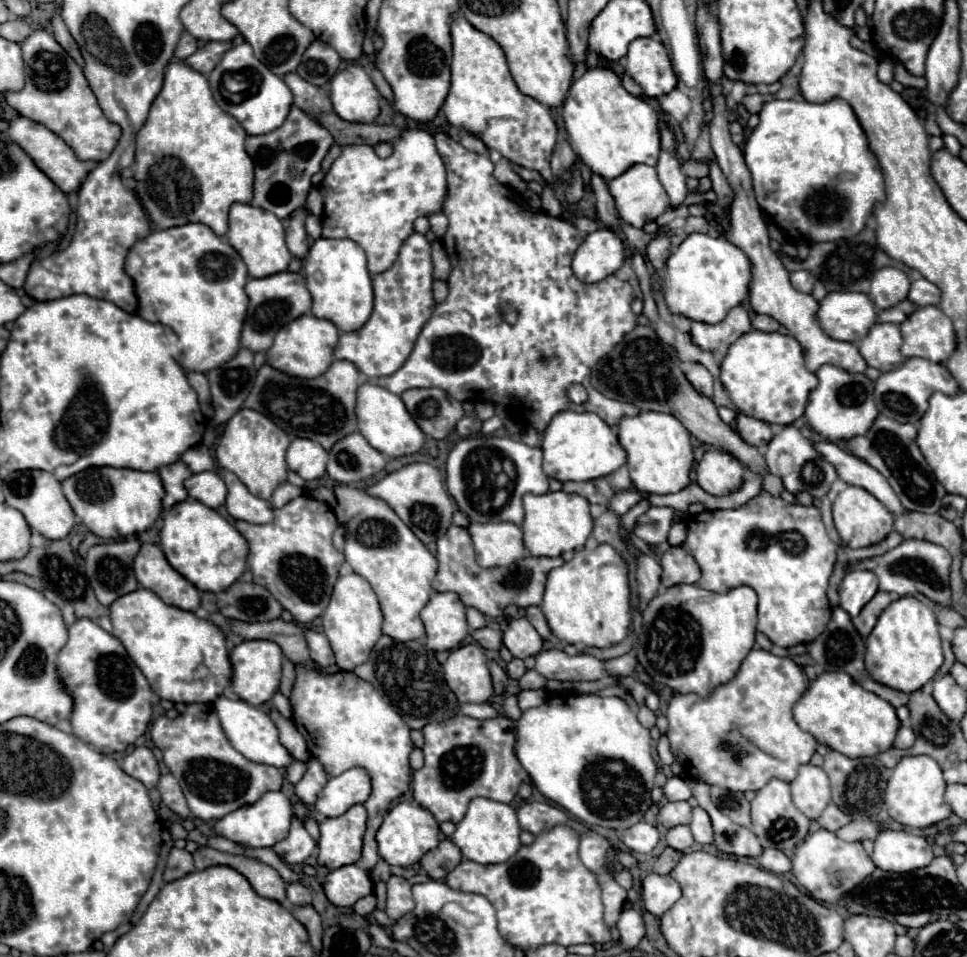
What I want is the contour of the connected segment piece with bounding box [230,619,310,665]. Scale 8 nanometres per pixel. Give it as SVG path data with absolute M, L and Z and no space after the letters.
M274 619L270 623L232 621L230 629L242 639L268 639L278 643L282 653L296 665L310 661L304 631L296 623L284 623L282 619Z

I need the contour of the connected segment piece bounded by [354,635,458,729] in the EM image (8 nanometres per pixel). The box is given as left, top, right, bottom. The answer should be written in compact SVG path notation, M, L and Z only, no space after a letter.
M382 635L370 651L370 659L354 667L354 673L372 683L390 701L394 711L398 711L410 729L422 729L426 723L440 723L458 713L458 699L446 685L440 663L434 653L426 649L424 639L398 643L392 637Z

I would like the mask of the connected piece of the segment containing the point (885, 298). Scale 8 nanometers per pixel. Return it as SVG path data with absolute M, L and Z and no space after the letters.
M882 267L874 273L874 283L870 287L870 299L876 311L890 309L908 297L910 281L904 271L896 267Z

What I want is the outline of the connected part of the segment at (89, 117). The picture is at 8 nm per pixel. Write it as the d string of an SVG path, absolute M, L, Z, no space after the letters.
M44 29L32 31L20 47L24 55L26 85L20 91L6 93L6 103L20 115L54 131L60 139L66 141L66 145L80 161L108 159L122 135L122 129L104 117L76 61L58 45L54 35Z

